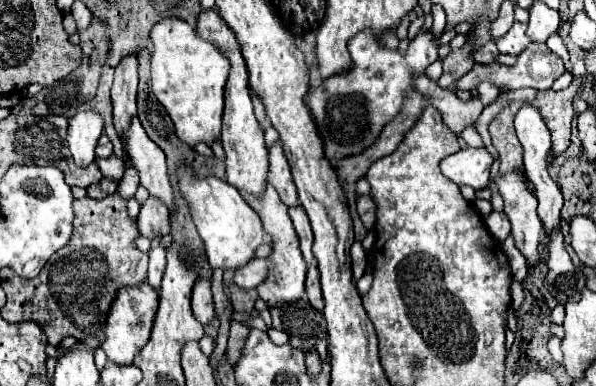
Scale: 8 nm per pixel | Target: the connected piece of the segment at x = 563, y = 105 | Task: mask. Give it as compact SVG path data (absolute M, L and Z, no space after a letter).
M573 80L569 88L561 92L543 90L531 102L543 114L543 120L551 132L551 156L561 154L569 146L571 120L573 120L573 96L577 94L579 80Z

